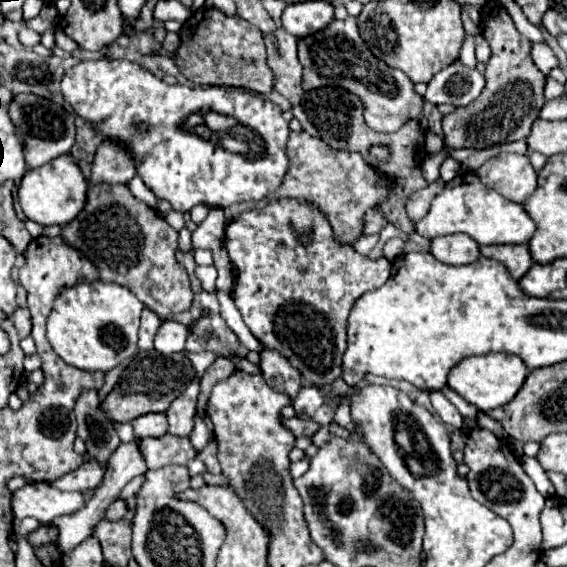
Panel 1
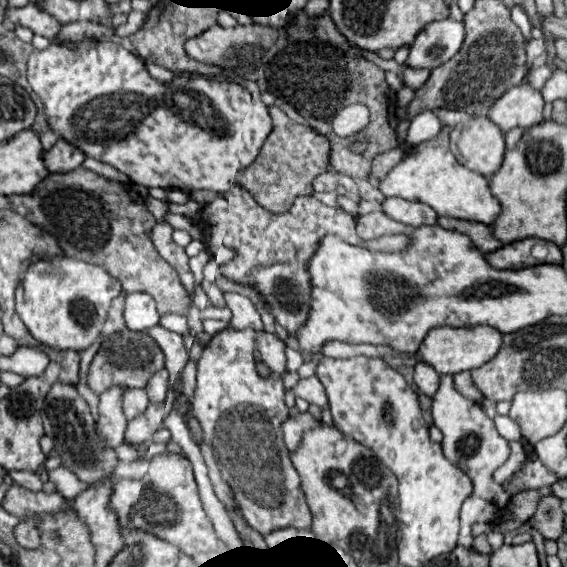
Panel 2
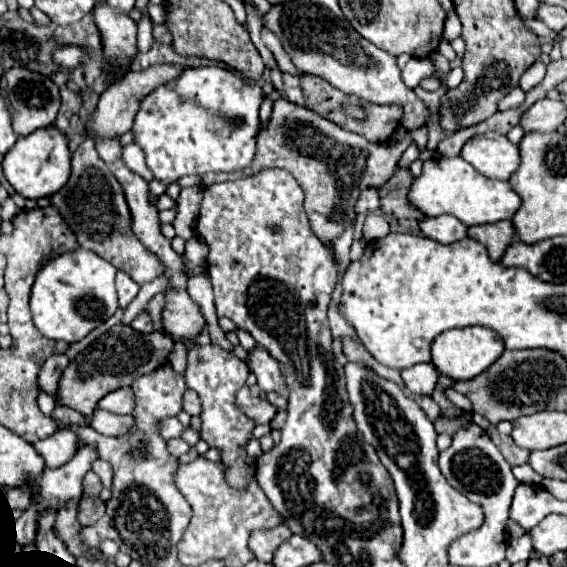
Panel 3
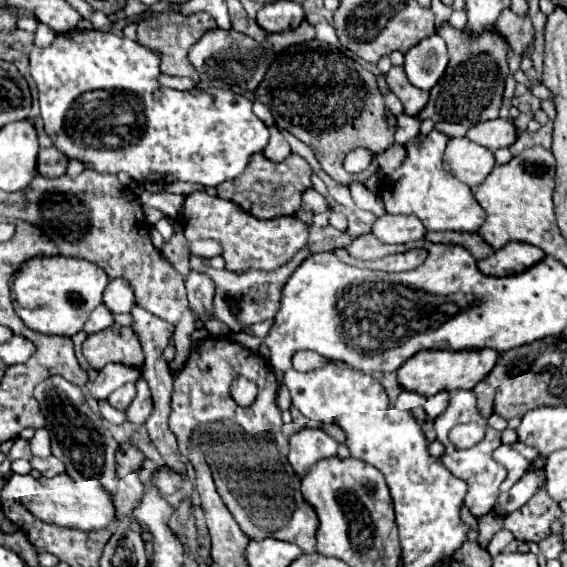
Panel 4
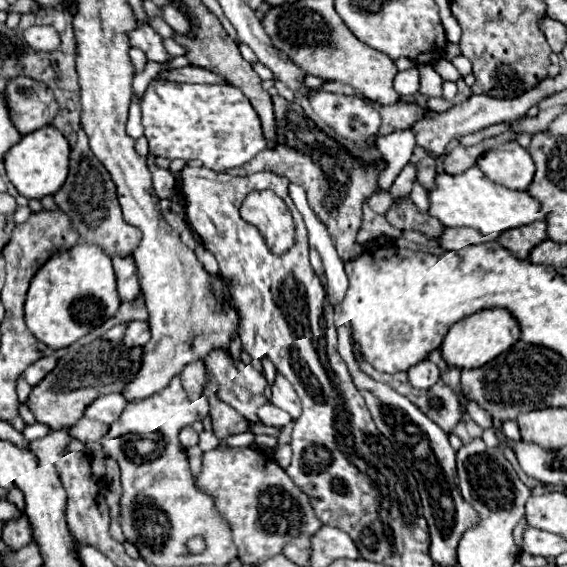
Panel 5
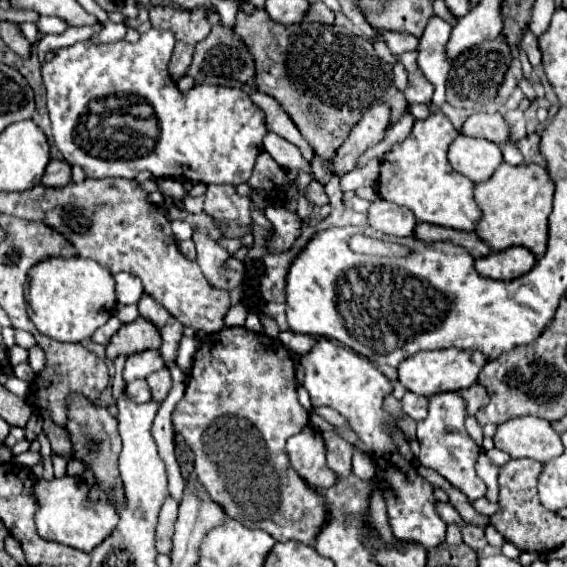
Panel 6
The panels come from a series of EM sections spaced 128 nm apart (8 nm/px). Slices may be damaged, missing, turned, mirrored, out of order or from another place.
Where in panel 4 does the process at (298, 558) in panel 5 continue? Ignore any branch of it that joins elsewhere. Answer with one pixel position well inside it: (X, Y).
(250, 464)

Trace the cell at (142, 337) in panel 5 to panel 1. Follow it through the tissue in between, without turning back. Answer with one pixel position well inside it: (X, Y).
(171, 338)

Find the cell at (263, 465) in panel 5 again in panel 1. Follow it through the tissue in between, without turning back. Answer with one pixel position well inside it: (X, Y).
(242, 565)

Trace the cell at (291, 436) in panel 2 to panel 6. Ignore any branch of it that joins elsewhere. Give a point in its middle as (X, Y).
(307, 452)

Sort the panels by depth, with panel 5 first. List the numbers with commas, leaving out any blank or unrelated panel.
5, 3, 1, 2, 4, 6

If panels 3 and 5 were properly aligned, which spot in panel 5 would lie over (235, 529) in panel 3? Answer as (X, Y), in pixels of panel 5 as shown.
(247, 528)

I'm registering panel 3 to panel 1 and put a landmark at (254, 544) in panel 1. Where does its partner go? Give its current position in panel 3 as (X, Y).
(224, 519)

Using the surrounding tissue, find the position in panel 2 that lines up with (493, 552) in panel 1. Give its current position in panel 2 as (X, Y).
(464, 516)

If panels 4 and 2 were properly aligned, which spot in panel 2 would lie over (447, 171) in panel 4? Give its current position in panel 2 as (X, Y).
(451, 155)

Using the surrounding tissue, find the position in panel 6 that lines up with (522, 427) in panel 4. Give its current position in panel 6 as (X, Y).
(503, 435)

